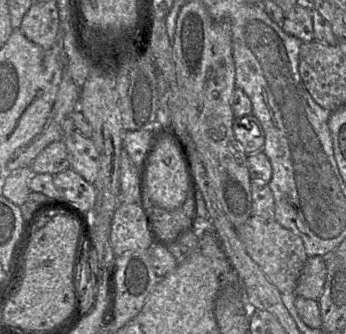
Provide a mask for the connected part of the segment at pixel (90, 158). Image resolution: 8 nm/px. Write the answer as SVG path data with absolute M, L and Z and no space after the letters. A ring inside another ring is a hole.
M76 127L74 133L62 139L69 155L70 168L80 174L88 183L93 184L100 170L100 156L92 139L81 136L76 132Z

